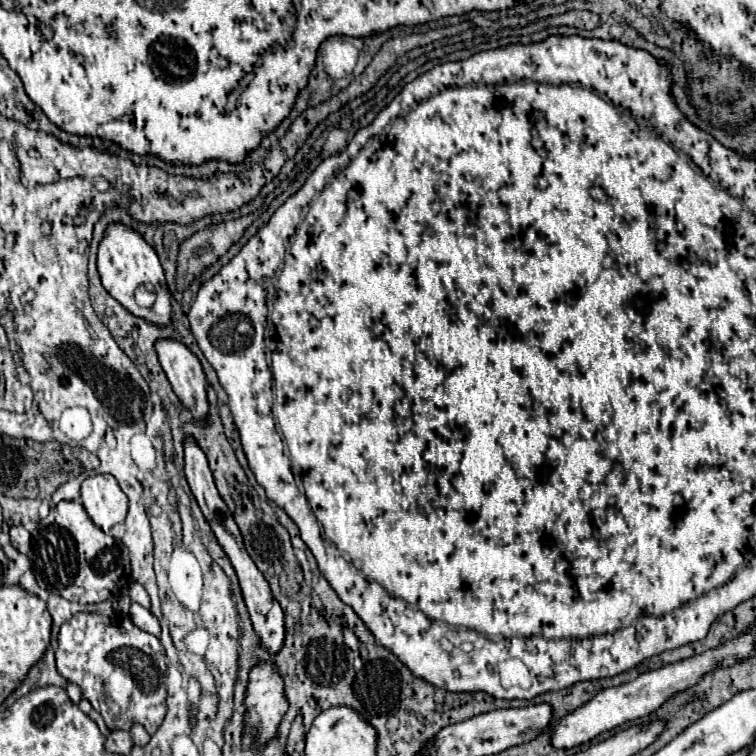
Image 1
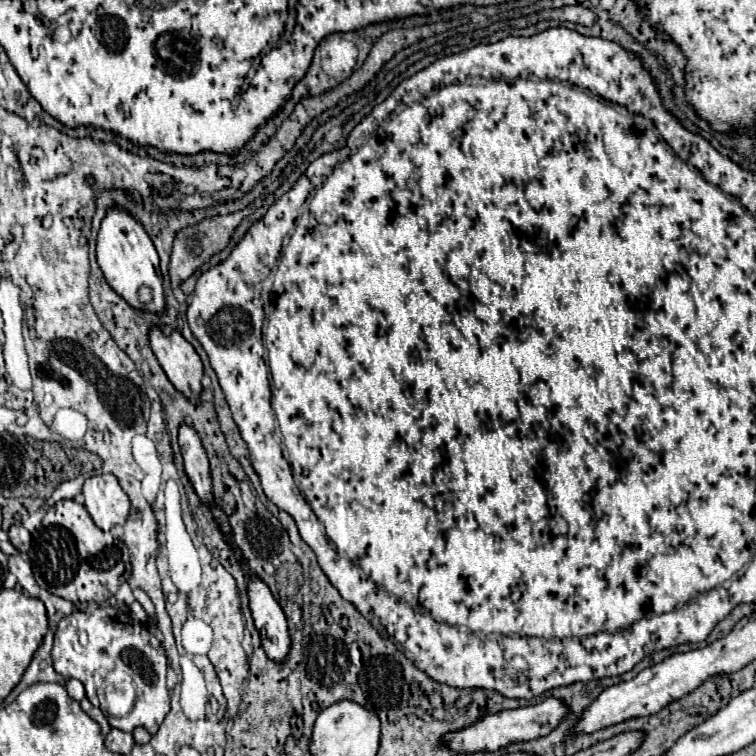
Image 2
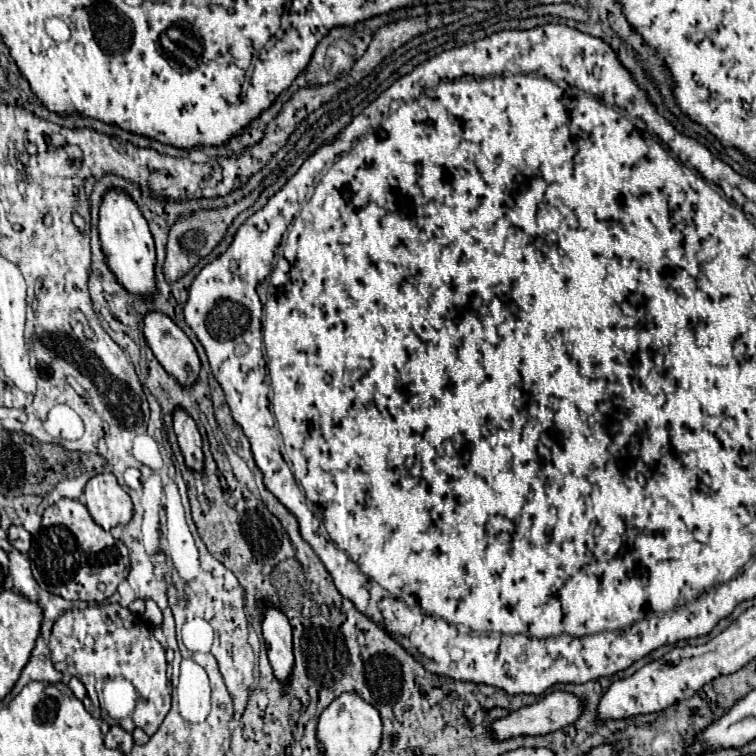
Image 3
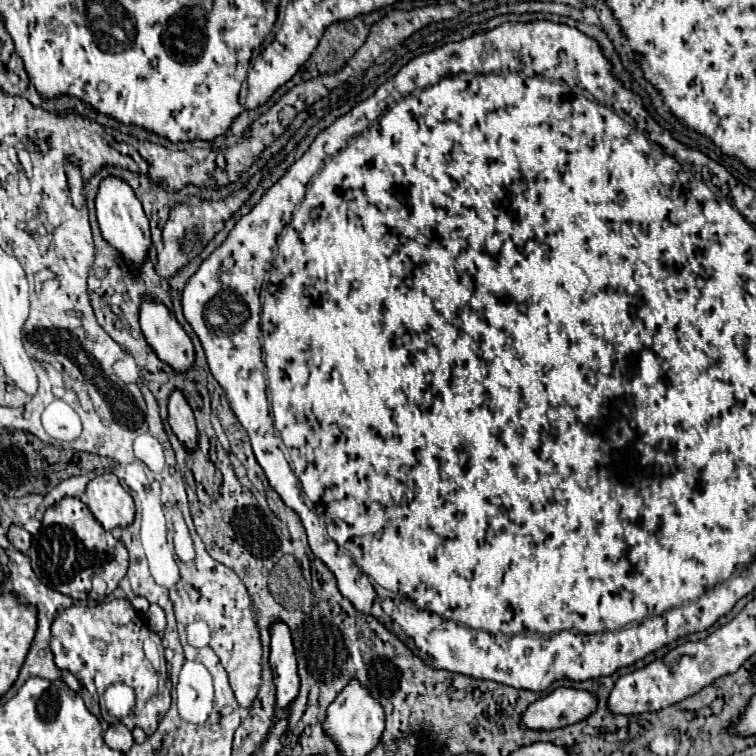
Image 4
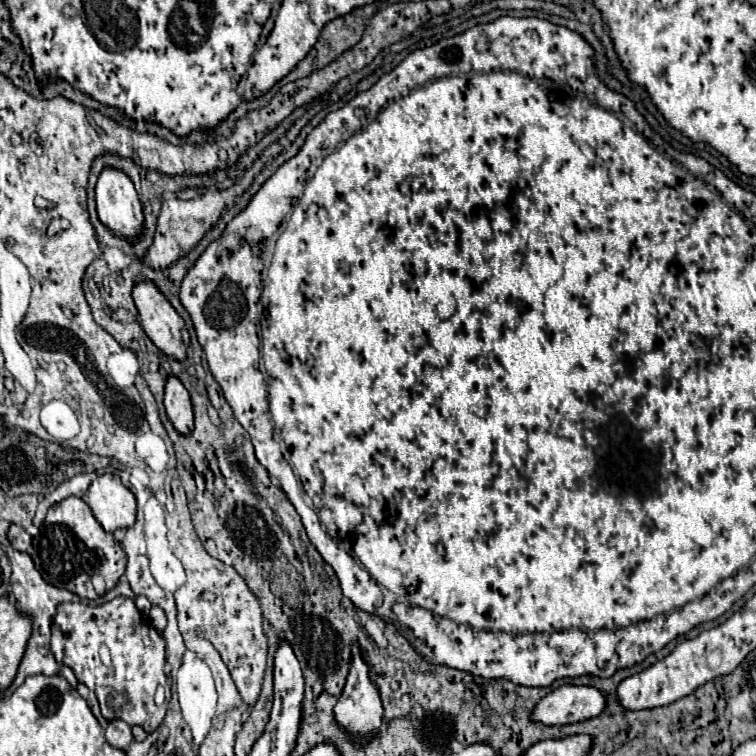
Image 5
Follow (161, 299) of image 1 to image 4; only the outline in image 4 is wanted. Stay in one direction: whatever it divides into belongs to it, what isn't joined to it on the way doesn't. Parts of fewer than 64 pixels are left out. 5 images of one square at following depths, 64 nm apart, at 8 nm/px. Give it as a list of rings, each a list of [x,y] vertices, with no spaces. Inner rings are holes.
[[[114,176],[102,178],[98,194],[96,194],[96,216],[98,216],[98,224],[102,228],[102,236],[120,252],[122,260],[128,266],[138,268],[144,262],[148,248],[150,248],[150,226],[148,226],[148,218],[142,210],[140,200],[136,198],[132,186]]]

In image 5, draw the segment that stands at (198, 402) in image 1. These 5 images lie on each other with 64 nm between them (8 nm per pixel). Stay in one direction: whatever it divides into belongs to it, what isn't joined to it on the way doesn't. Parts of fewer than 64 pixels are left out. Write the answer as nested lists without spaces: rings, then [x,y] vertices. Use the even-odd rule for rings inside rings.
[[[152,280],[134,282],[132,298],[140,312],[140,324],[148,338],[168,356],[184,360],[190,338],[184,320],[168,302],[168,298],[158,290]]]

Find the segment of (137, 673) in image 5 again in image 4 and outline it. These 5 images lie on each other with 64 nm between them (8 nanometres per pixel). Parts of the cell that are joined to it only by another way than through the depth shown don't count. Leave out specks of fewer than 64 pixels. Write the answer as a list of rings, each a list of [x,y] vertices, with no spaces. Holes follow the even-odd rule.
[[[110,600],[96,606],[70,606],[62,610],[52,624],[50,648],[60,670],[70,670],[80,684],[92,686],[98,694],[110,684],[128,684],[136,694],[136,704],[132,712],[122,718],[122,722],[130,730],[138,726],[148,736],[154,734],[162,716],[170,708],[168,692],[158,698],[158,684],[168,680],[164,646],[128,600]],[[100,642],[108,646],[106,652],[100,650]]]

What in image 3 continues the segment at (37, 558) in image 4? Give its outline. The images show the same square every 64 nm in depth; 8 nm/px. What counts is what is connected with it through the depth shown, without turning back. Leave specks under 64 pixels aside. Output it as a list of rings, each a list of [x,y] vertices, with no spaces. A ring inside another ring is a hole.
[[[64,498],[48,506],[42,514],[42,528],[32,536],[32,548],[28,552],[36,582],[66,600],[104,602],[116,592],[118,582],[128,576],[130,560],[128,550],[120,540],[114,540],[110,532],[102,530],[90,516],[88,508],[72,498]],[[98,582],[106,584],[106,592],[96,588]]]

